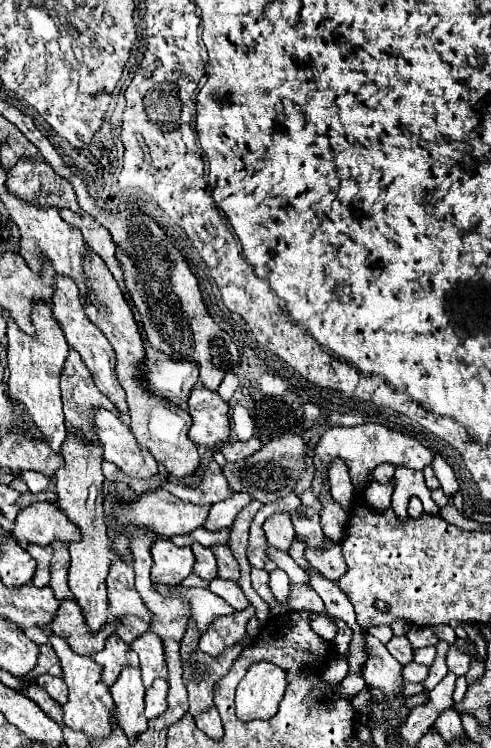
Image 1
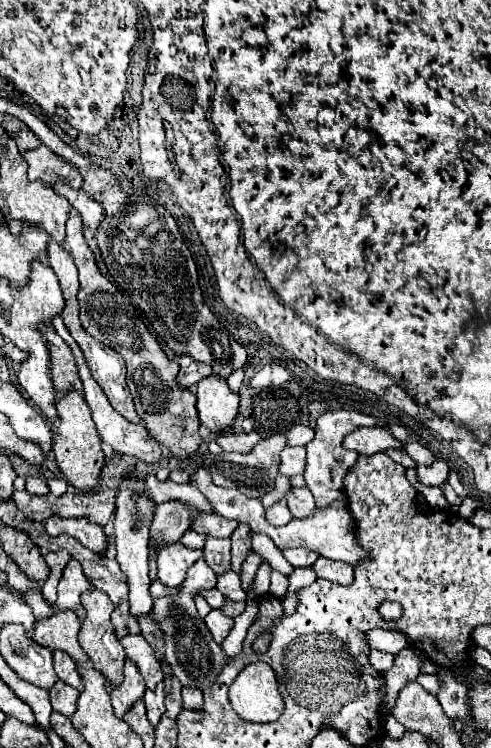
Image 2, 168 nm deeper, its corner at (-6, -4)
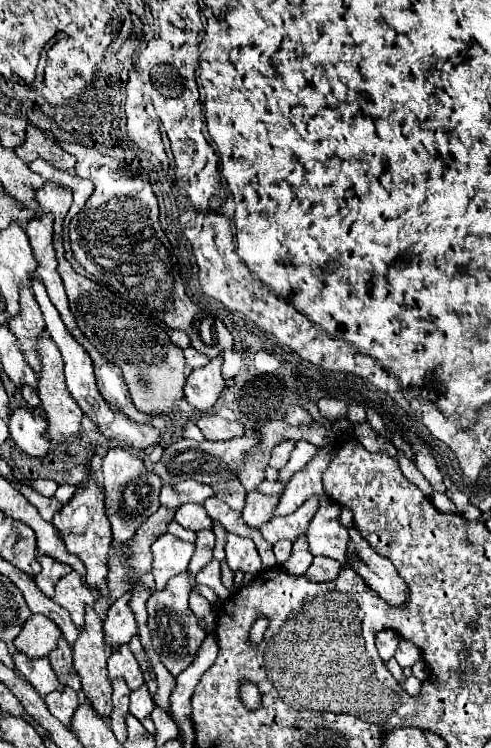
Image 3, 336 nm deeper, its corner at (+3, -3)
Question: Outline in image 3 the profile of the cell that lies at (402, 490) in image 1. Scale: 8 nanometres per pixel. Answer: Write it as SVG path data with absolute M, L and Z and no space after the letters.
M418 453L418 455L414 457L414 463L416 463L418 471L430 481L430 485L432 485L434 491L438 491L438 493L444 493L444 491L446 491L446 487L444 487L444 483L442 483L442 475L440 475L438 465L436 465L436 461L434 461L432 455L422 455L422 453Z

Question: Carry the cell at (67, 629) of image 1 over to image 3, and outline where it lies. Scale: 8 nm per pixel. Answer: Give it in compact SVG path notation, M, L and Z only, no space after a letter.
M32 615L24 623L20 635L14 639L14 647L32 659L38 659L54 651L60 637L62 637L62 631L52 619L44 615Z

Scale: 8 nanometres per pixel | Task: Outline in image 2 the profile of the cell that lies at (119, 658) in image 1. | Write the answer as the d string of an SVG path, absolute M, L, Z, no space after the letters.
M125 662L123 676L125 676L123 684L119 688L111 688L111 692L109 692L117 718L123 718L127 714L127 710L131 708L131 704L135 704L137 700L141 700L143 692L145 692L143 678L139 676L139 672L135 672L133 664Z

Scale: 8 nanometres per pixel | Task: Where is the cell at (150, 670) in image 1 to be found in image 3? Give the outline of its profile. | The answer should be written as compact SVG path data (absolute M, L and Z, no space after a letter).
M128 645L118 647L118 651L112 651L110 659L108 659L108 677L116 679L116 677L124 677L128 687L134 691L138 687L144 685L144 677L142 671L138 667L136 657L132 655Z

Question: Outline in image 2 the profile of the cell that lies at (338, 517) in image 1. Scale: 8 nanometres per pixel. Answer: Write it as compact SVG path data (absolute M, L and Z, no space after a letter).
M333 410L333 412L325 412L323 416L319 416L317 426L315 426L315 438L313 438L313 442L307 444L307 468L303 472L305 484L311 490L317 506L325 506L325 504L345 498L343 496L343 476L355 464L357 454L355 454L355 450L343 448L343 438L353 428L375 426L375 424L377 424L375 418L359 412L359 426L353 426L353 410Z

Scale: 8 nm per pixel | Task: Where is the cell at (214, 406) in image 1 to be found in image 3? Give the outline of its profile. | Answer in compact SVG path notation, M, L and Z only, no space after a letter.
M222 357L210 359L210 363L202 369L196 369L190 373L184 385L184 395L186 401L198 409L198 411L208 411L214 407L218 401L222 389L224 389L224 379L220 375L222 367Z

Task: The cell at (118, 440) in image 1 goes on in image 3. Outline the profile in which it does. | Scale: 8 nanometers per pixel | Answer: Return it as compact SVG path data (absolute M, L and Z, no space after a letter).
M34 279L34 285L32 285L32 291L34 291L34 297L44 313L44 321L46 321L46 331L50 335L50 339L54 339L54 343L58 345L60 353L62 353L62 359L64 359L64 373L66 373L66 385L72 393L72 397L76 399L76 403L80 405L80 409L90 417L90 421L98 427L98 431L106 437L106 439L116 439L120 443L126 443L138 451L144 451L146 447L150 445L156 445L158 443L158 429L150 427L150 425L144 425L144 423L134 423L132 419L128 419L122 411L118 411L114 405L106 403L102 399L102 395L98 393L98 387L96 387L96 377L94 377L94 369L92 369L92 359L90 355L84 351L84 347L66 331L56 307L50 303L48 295L46 295L46 289L42 285L42 281Z

